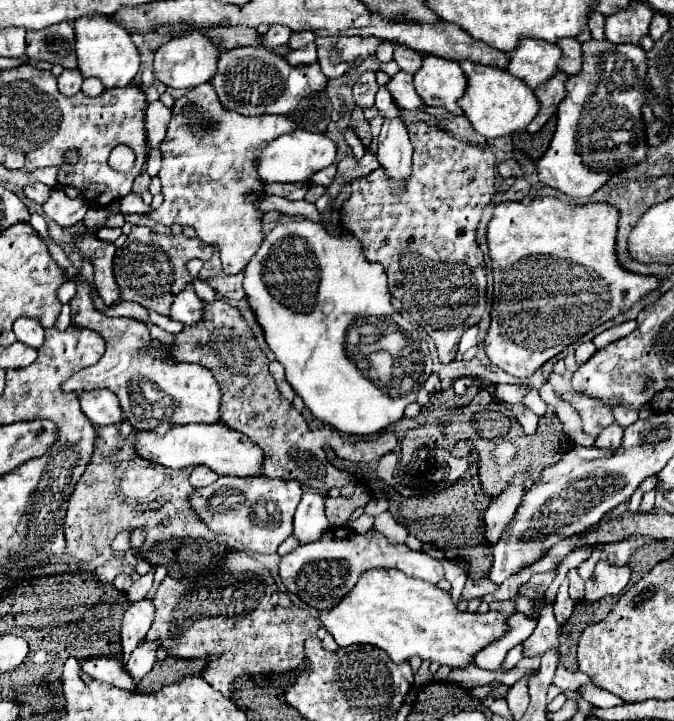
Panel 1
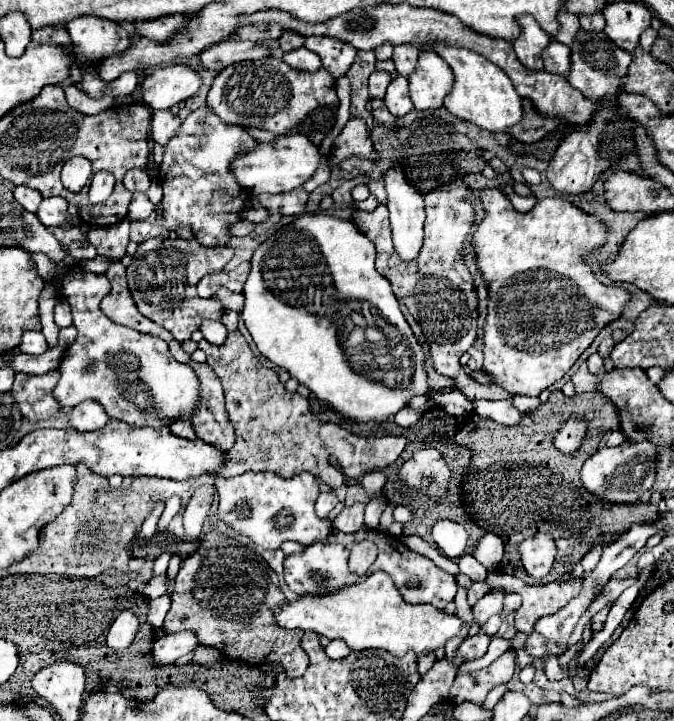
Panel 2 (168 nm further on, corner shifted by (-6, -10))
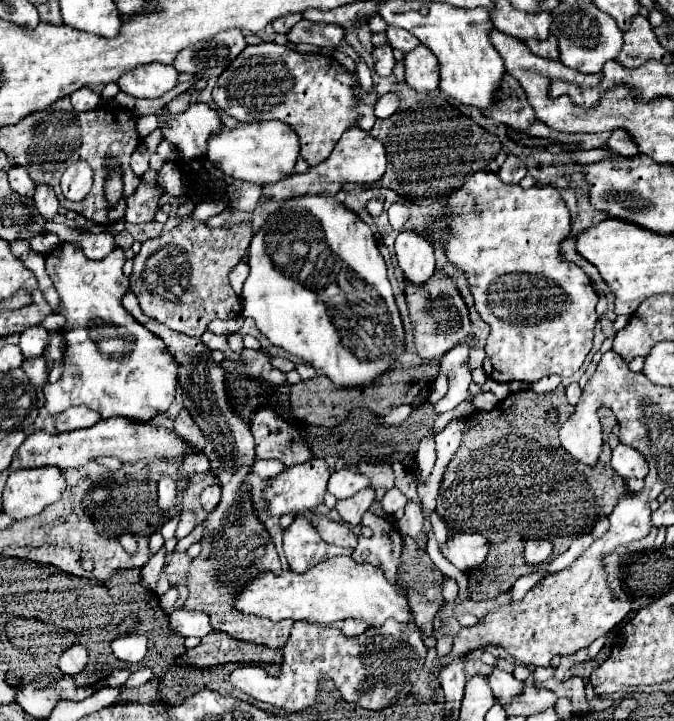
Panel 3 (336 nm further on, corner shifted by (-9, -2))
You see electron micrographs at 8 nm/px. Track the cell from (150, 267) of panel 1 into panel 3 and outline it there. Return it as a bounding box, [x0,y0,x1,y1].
[130,218,250,338]

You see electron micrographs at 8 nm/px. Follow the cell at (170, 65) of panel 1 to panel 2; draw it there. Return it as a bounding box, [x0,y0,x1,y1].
[143,64,201,110]

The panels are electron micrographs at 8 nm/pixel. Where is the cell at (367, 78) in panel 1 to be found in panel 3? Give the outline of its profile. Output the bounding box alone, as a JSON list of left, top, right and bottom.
[374,44,394,76]

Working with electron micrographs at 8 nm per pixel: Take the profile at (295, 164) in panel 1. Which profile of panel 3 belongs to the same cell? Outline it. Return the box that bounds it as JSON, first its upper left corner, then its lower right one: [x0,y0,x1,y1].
[208,122,300,184]

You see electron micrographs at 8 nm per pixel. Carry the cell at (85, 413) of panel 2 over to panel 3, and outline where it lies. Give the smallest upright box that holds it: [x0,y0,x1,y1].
[56,406,100,432]

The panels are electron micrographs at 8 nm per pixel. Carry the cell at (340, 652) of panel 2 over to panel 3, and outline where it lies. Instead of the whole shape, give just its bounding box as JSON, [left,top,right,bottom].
[342,618,368,636]

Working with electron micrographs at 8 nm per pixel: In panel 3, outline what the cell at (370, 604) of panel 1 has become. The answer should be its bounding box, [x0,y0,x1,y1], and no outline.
[234,556,412,626]

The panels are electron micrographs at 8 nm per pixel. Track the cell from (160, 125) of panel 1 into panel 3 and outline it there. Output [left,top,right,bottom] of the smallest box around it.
[166,92,190,114]

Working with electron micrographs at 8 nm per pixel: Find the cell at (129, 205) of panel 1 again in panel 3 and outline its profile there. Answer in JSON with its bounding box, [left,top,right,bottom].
[18,326,48,358]

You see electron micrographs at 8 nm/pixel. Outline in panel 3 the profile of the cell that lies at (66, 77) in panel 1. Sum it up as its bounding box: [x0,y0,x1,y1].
[70,88,102,112]

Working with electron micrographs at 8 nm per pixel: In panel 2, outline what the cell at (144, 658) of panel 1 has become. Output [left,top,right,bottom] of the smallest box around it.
[151,630,199,666]

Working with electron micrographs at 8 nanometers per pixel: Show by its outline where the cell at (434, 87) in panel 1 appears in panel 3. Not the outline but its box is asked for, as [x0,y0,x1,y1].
[404,46,438,92]

